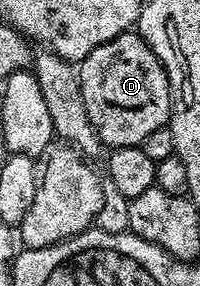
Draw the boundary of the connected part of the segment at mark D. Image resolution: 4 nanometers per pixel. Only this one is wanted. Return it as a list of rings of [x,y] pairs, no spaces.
[[[129,32],[94,48],[79,63],[80,87],[90,124],[105,147],[139,146],[150,132],[172,121],[172,85],[163,64],[141,38]]]

